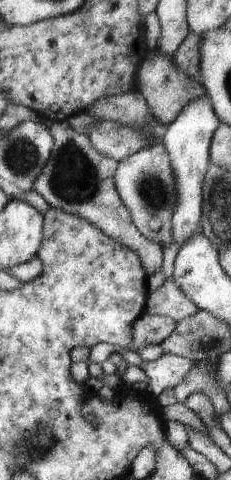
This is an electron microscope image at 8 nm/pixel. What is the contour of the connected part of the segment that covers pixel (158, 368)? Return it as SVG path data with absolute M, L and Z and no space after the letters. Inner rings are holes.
M127 348L119 350L121 359L124 359L128 367L139 367L145 371L149 380L147 382L147 392L157 398L163 390L177 388L181 380L187 376L187 372L195 366L199 360L189 360L185 356L163 354L153 362L143 362L137 352Z

